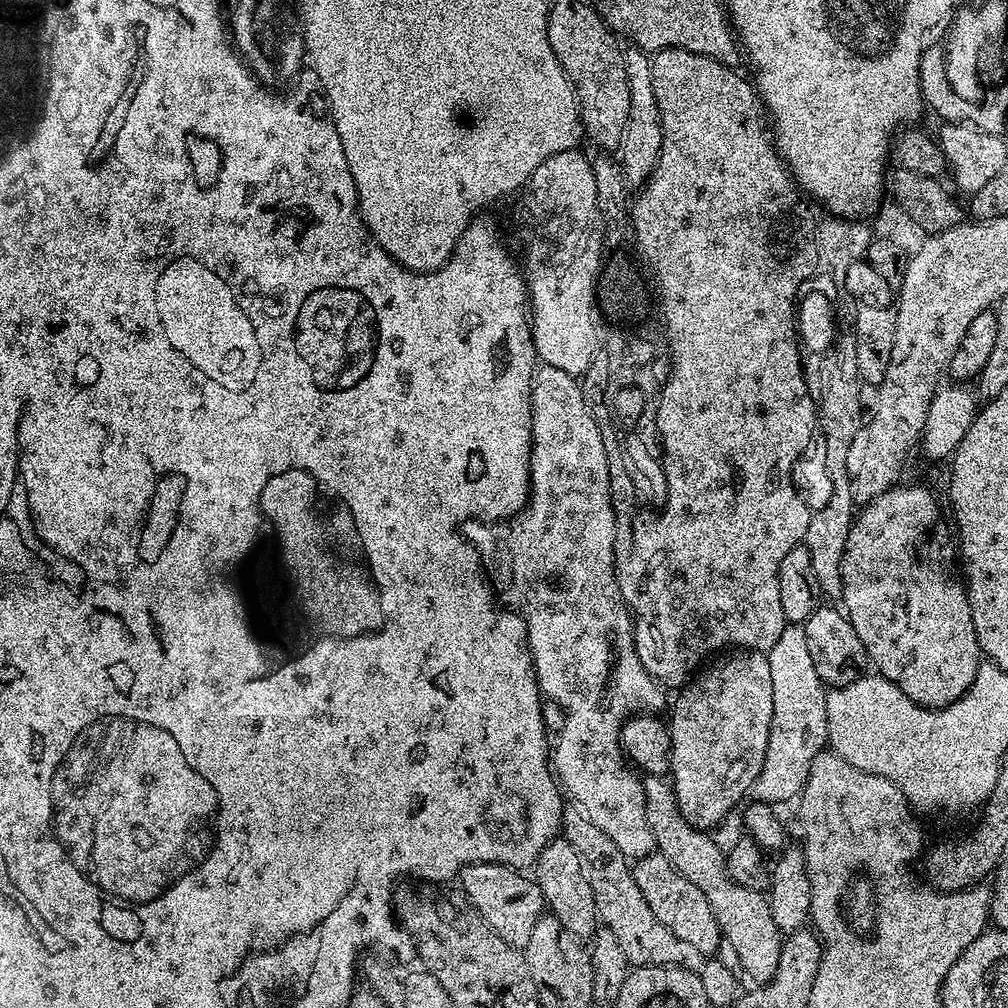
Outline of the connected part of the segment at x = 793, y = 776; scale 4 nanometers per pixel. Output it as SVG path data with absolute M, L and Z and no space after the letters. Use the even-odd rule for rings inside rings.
M785 625L777 642L767 651L774 707L770 726L770 742L762 770L753 784L757 801L777 804L799 797L809 777L810 767L828 741L826 722L827 689L814 667L807 649L803 625Z

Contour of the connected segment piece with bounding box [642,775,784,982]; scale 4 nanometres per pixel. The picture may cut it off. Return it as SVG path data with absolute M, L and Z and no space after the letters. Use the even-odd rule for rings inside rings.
M645 775L642 780L644 786L644 797L646 798L646 822L650 822L650 834L654 834L656 843L655 851L661 852L666 858L670 858L672 868L681 872L702 894L706 894L706 902L710 902L710 910L714 910L714 918L718 922L723 939L730 947L736 951L736 956L740 959L740 964L744 967L744 972L748 976L753 976L753 981L763 982L769 980L778 970L778 954L782 950L784 941L778 926L774 926L772 911L768 905L768 898L764 892L755 892L730 878L728 873L728 861L726 853L715 845L712 834L705 829L696 828L682 814L678 806L676 791L672 789L671 783L664 776Z

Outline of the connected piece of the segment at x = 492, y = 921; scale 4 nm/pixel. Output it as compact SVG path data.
M468 864L460 870L458 884L464 887L469 902L476 907L476 912L480 915L477 917L486 927L494 930L494 934L498 934L502 942L510 942L510 946L519 949L523 949L530 942L534 926L538 926L540 917L546 912L542 890L531 875L525 874L521 869L511 868L508 864Z

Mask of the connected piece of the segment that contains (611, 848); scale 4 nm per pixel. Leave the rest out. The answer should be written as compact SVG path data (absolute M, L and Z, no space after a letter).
M576 806L565 807L562 836L578 853L578 862L582 862L582 874L586 874L586 882L590 882L590 890L594 894L599 919L614 934L614 938L618 938L629 965L687 965L690 950L686 942L682 942L682 938L662 926L658 918L654 918L654 910L650 910L646 898L642 898L642 890L638 890L638 882L634 882L629 861L622 850L618 850L618 846L610 842L610 837L602 834L602 830L598 830L598 826L590 822L587 812Z

